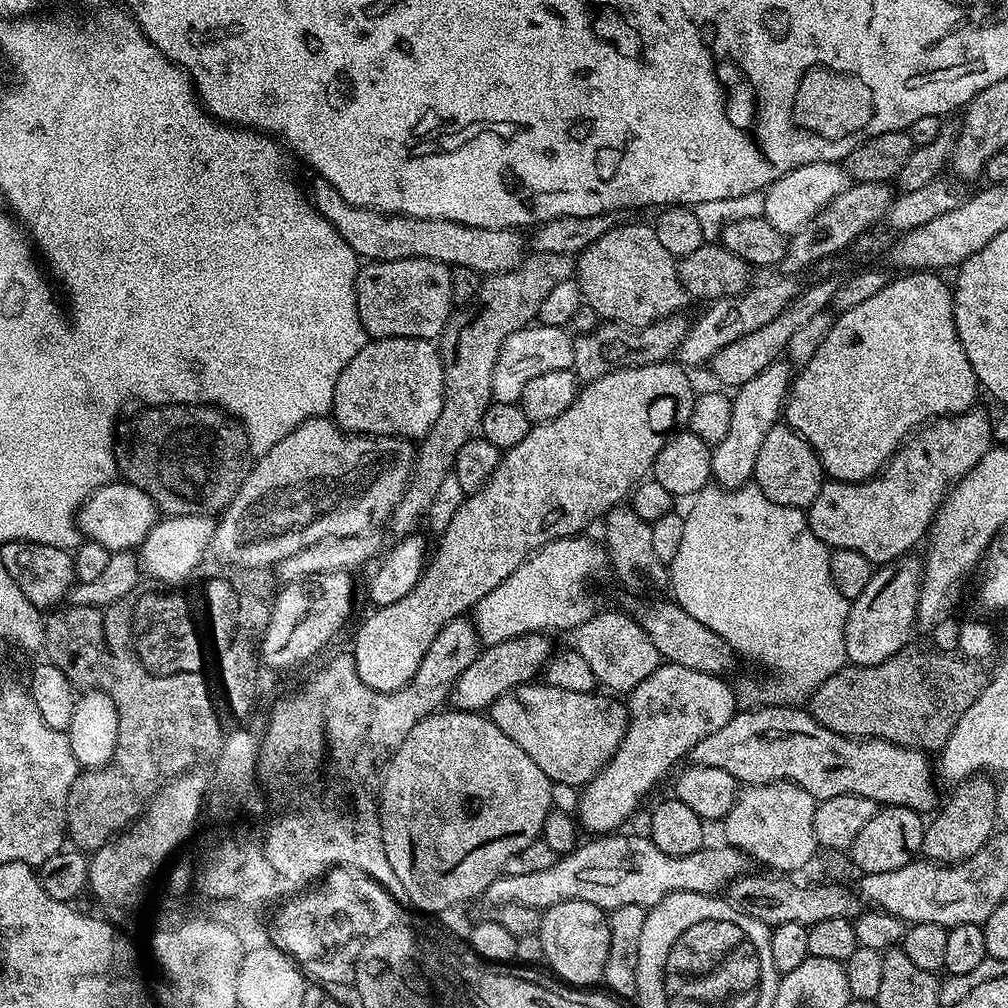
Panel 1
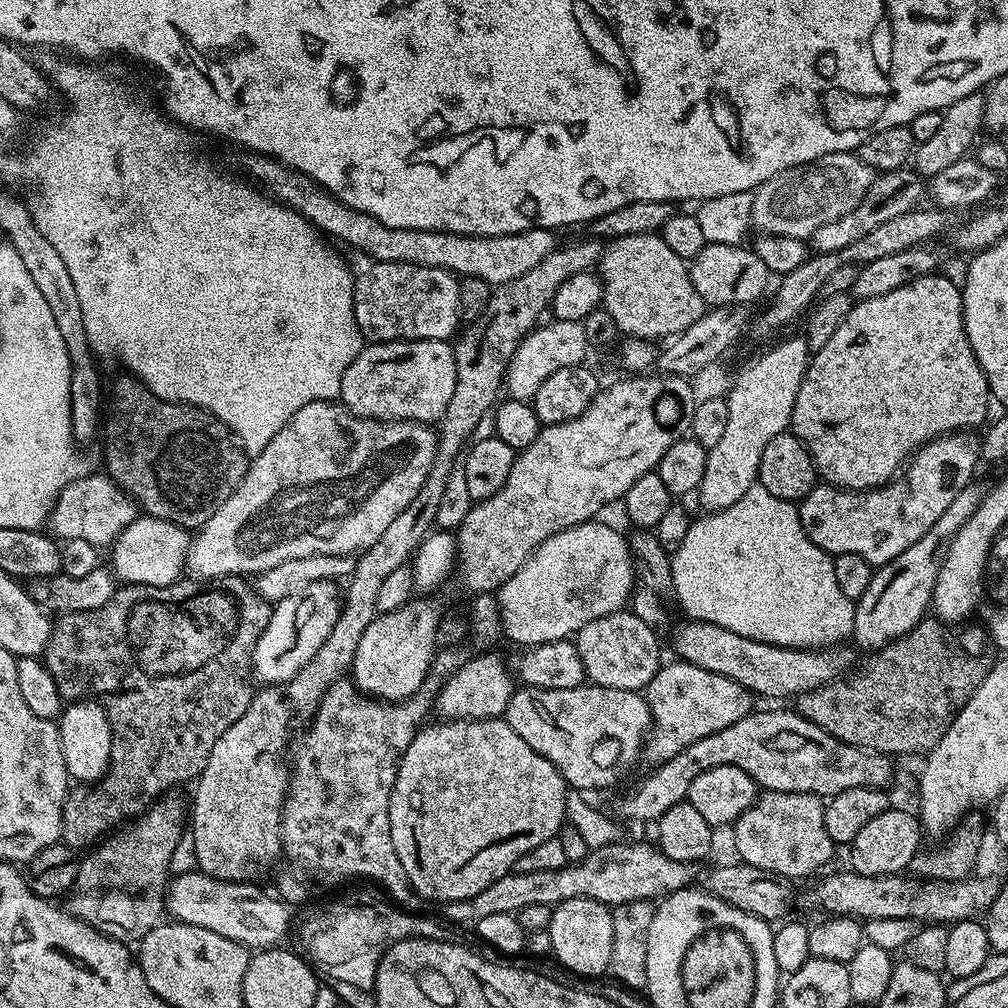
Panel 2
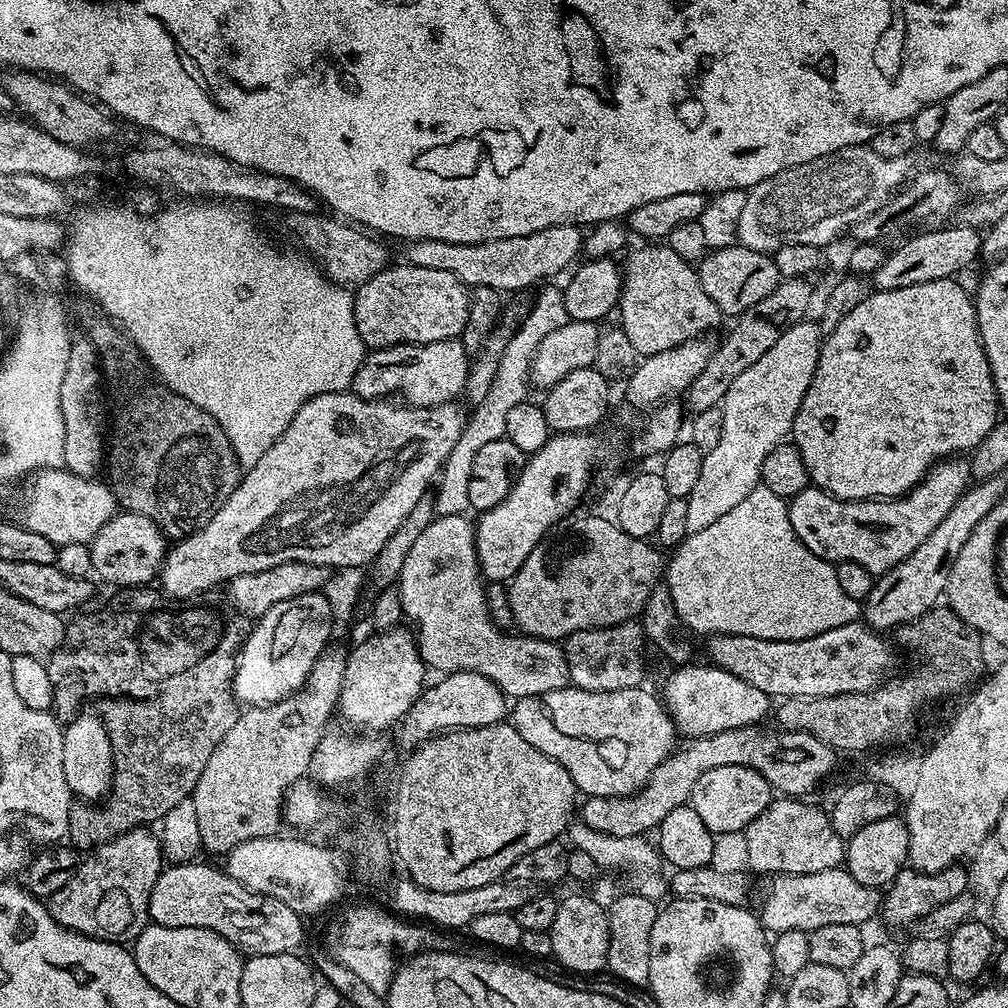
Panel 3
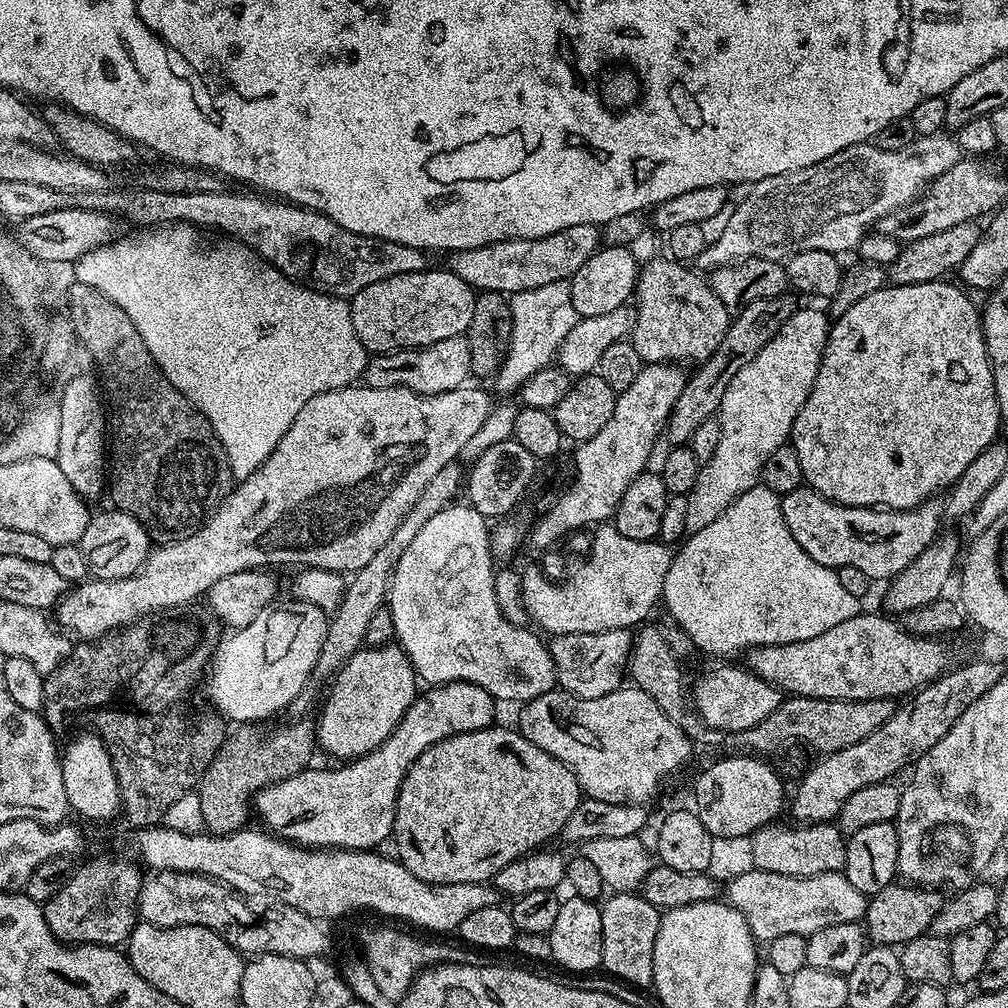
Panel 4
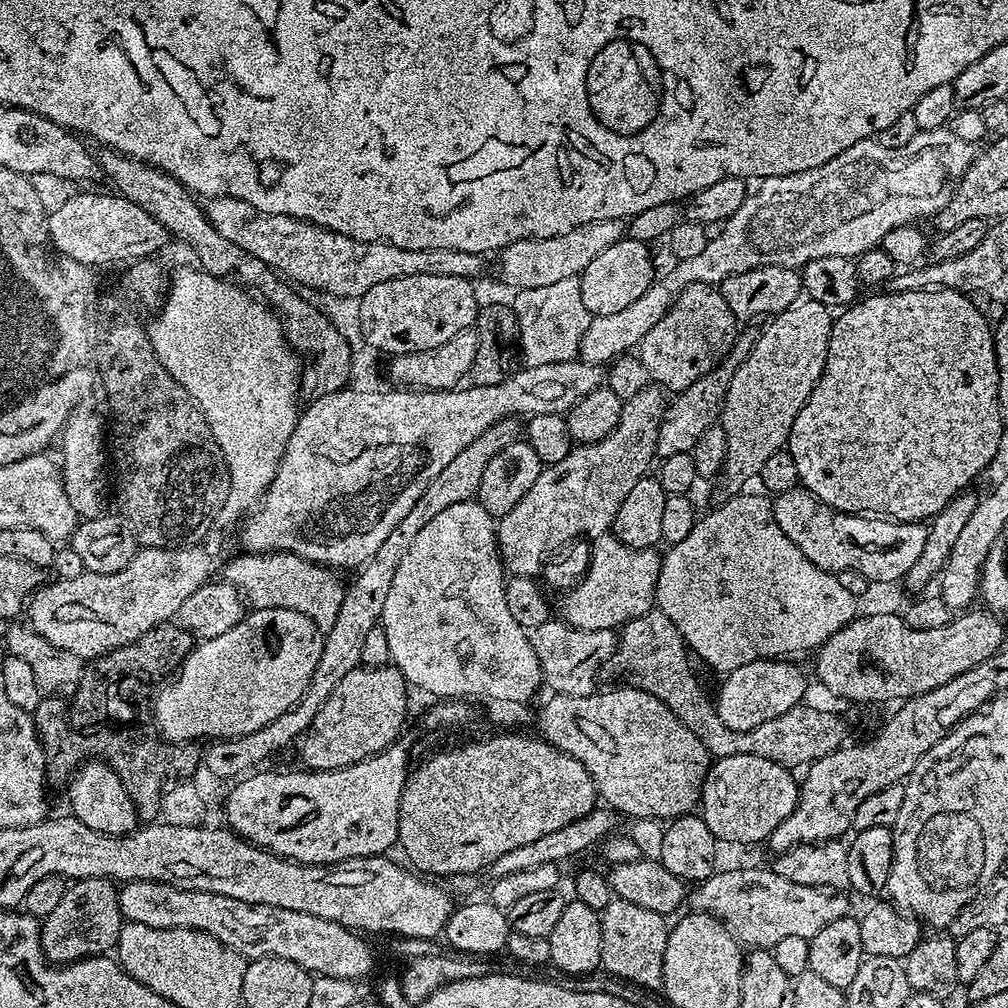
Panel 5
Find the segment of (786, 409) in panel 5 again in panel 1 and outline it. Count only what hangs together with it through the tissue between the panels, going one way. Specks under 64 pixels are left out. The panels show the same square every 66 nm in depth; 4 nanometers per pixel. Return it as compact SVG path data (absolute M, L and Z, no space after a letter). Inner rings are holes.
M779 360L737 389L738 394L735 393L732 403L730 433L726 434L720 444L715 445L712 452L711 477L722 488L740 488L753 477L758 449L762 446L766 434L779 421L784 402L787 400L792 382L792 372L791 369L789 372L787 367L789 368L787 363Z

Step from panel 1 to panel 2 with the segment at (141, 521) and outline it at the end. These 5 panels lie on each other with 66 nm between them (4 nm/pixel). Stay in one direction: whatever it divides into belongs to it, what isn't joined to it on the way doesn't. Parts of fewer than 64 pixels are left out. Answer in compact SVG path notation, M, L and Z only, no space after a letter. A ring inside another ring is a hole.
M106 475L80 477L60 492L50 517L51 531L63 541L86 540L97 548L109 547L136 519L138 508L135 501L122 491Z

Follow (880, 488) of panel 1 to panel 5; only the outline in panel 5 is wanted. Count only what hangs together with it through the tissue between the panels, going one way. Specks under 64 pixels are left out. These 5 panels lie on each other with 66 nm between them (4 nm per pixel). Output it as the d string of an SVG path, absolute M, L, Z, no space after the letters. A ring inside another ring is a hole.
M798 486L794 490L786 490L780 496L775 497L772 500L772 513L774 522L778 522L778 526L782 526L782 534L786 534L786 538L790 538L790 542L794 542L794 546L798 546L798 550L802 550L802 554L806 554L806 558L810 558L810 562L814 562L814 566L834 573L846 570L858 571L870 582L876 583L877 580L880 584L888 584L891 580L903 581L910 566L914 566L914 562L918 562L918 558L922 554L922 546L926 546L928 537L927 527L923 523L881 518L876 514L840 512L817 500L803 486Z

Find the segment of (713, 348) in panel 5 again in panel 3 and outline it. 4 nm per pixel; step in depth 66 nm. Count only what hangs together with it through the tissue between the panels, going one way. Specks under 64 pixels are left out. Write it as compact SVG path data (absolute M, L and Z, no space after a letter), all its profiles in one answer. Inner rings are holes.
M648 242L640 247L644 248L629 251L628 261L623 261L624 281L618 305L619 323L636 353L641 357L662 354L662 350L682 346L682 342L695 340L718 327L722 313L706 295L706 290L702 290L696 268L689 261L678 258L667 243Z

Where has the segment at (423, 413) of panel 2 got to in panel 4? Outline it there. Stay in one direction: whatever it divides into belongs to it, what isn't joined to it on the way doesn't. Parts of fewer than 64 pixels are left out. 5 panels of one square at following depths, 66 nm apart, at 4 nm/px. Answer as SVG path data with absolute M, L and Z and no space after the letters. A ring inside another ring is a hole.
M463 335L442 338L442 342L434 342L425 348L401 348L399 352L373 355L362 380L370 388L408 388L424 396L433 396L465 387L467 380L464 379L469 379L470 370L470 346Z

